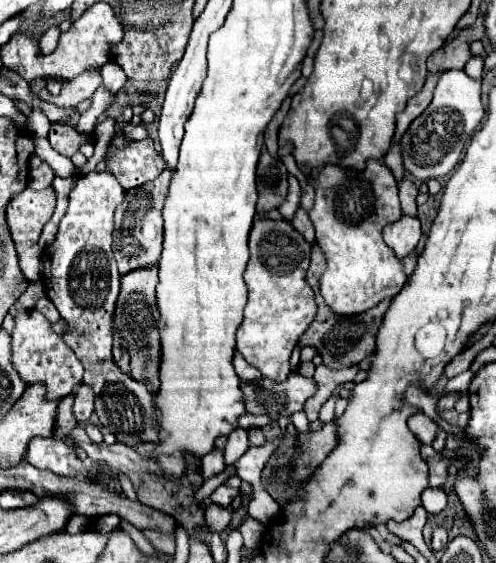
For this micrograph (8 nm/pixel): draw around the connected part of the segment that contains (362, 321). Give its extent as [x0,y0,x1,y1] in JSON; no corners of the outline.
[301,244,383,370]

